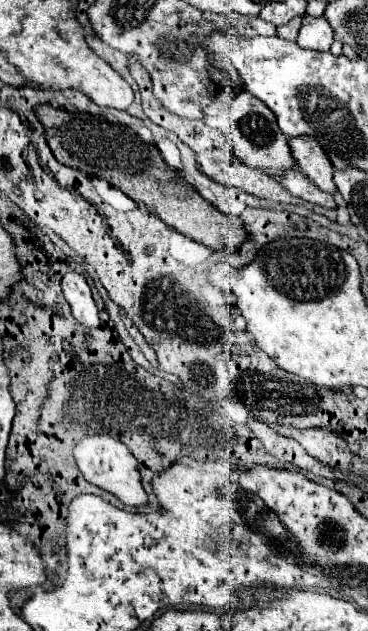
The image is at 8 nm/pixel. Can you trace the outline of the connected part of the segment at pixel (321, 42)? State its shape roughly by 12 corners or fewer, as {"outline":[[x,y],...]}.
{"outline":[[302,18],[300,48],[328,52],[334,32],[326,18]]}

